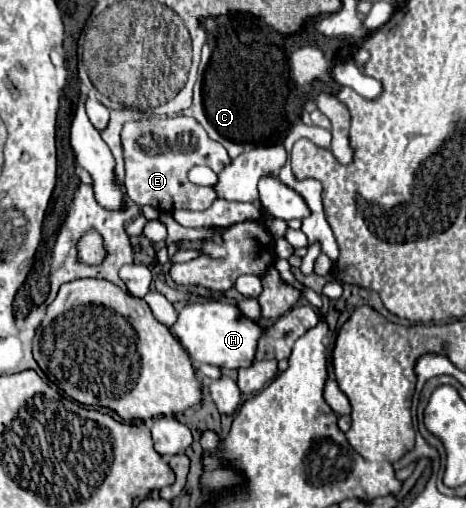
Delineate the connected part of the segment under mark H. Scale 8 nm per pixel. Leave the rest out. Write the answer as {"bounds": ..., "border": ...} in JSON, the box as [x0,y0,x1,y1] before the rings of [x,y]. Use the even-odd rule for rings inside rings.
{"bounds":[172,302,264,368],"border":[[[200,302],[200,304],[186,304],[172,326],[176,338],[184,346],[184,350],[198,362],[206,362],[212,366],[224,368],[240,368],[250,366],[254,362],[254,352],[258,338],[264,330],[256,324],[256,320],[240,318],[236,304],[230,302]]]}

